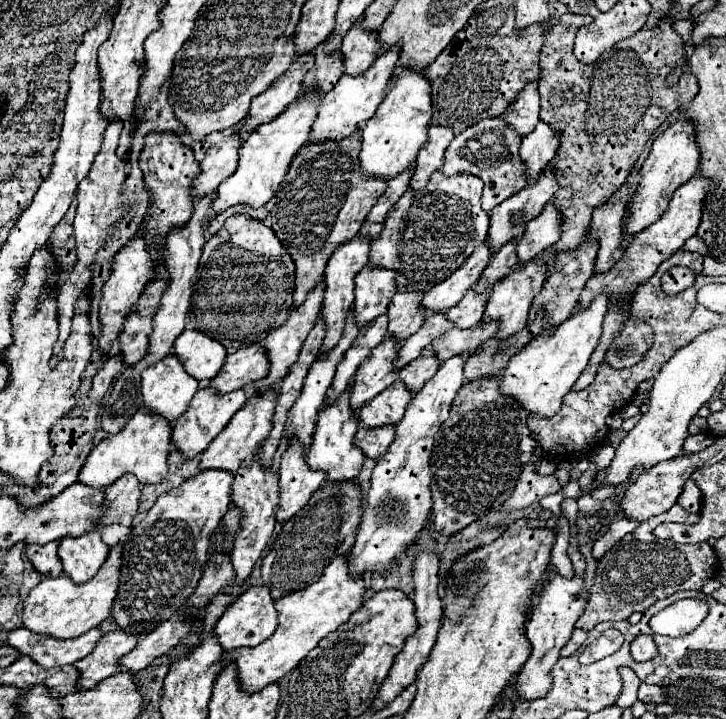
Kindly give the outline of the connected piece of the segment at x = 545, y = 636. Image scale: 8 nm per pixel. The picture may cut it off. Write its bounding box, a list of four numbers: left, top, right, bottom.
[516,573,586,701]

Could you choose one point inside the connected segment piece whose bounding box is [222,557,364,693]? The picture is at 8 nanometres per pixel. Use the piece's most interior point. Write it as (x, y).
(305, 617)

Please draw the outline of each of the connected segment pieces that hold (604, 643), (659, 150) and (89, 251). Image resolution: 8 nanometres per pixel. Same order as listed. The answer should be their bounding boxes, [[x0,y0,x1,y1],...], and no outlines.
[[580,629,624,665],[624,119,700,237],[52,121,128,365]]

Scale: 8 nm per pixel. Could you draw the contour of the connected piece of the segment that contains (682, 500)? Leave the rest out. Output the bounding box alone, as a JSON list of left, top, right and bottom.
[678,479,700,513]

